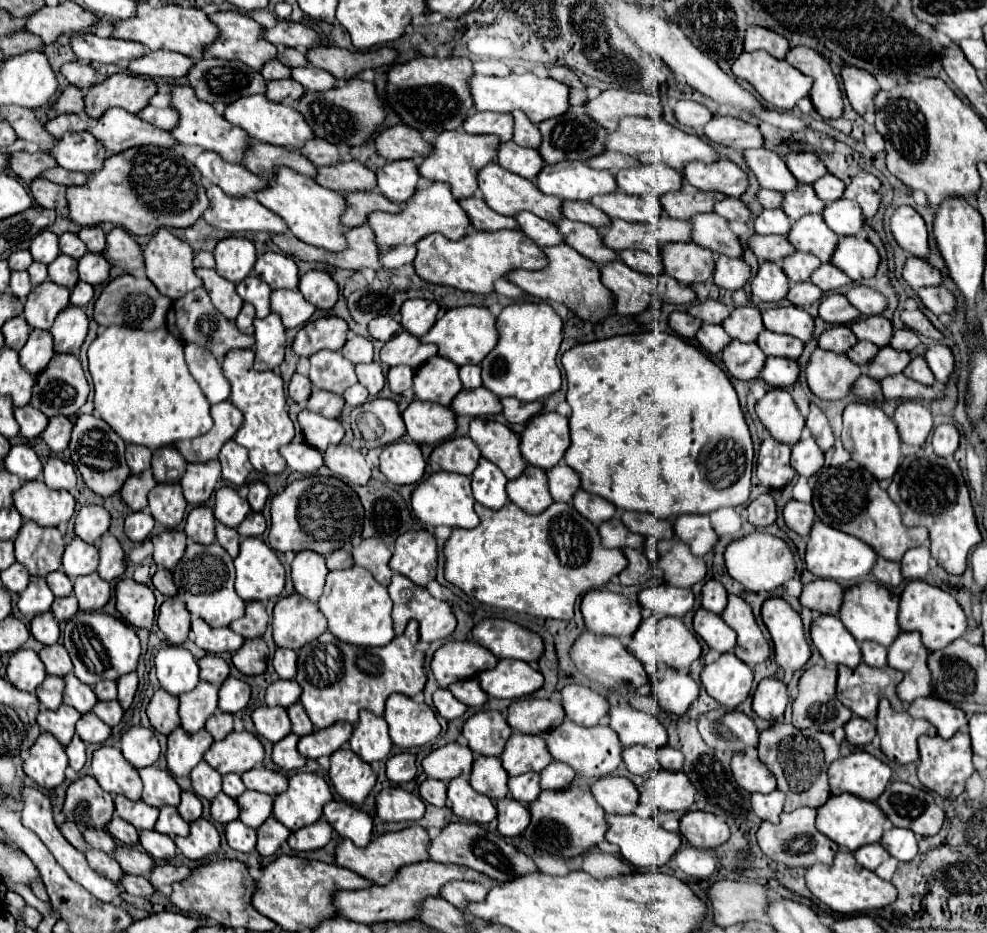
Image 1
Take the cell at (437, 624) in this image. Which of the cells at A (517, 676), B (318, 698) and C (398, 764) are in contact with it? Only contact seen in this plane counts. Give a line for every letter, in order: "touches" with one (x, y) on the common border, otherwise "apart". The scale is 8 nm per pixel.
A: apart
B: touches (407, 625)
C: apart

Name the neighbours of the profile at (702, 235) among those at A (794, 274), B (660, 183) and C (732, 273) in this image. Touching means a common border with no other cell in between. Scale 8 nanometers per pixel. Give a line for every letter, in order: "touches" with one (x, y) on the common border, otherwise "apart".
A: apart
B: apart
C: touches (729, 256)

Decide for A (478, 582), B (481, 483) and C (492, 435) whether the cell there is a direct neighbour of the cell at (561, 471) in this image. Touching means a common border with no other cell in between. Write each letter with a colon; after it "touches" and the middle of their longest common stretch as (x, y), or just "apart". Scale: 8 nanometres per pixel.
A: touches (563, 501)
B: apart
C: apart

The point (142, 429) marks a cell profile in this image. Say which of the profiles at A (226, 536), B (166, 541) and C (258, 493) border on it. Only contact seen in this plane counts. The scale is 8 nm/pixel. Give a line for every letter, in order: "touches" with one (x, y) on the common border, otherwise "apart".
A: apart
B: apart
C: apart

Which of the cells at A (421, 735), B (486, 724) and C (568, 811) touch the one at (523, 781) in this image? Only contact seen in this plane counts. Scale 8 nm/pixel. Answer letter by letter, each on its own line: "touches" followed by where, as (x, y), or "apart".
A: apart
B: apart
C: touches (535, 799)

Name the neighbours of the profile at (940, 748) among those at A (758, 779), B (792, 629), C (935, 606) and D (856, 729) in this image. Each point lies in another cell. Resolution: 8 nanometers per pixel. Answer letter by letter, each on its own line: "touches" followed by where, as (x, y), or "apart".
A: apart
B: apart
C: apart
D: apart

